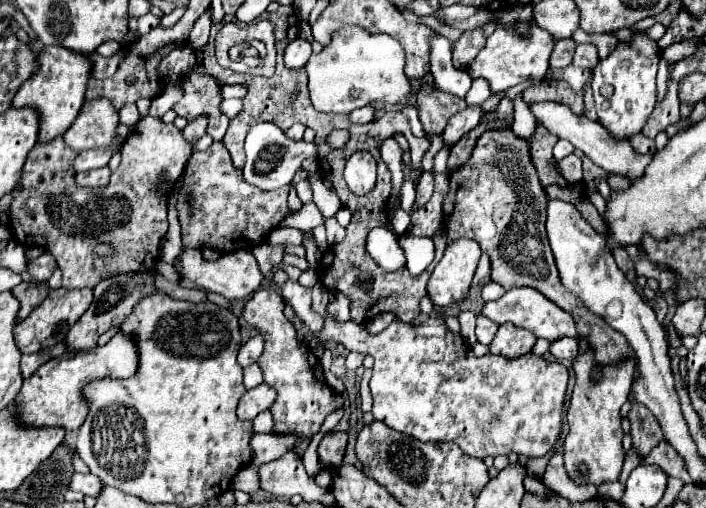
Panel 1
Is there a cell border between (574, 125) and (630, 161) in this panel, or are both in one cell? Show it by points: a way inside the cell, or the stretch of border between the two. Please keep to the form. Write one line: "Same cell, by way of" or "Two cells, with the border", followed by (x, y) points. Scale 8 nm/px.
Same cell, by way of (601, 148)

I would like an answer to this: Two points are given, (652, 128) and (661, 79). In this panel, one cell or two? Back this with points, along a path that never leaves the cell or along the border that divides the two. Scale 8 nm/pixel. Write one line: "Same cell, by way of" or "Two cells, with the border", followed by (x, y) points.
Two cells, with the border (657, 103), (662, 102), (662, 100), (664, 100), (664, 96), (666, 96), (666, 88), (668, 88), (668, 79), (670, 78)

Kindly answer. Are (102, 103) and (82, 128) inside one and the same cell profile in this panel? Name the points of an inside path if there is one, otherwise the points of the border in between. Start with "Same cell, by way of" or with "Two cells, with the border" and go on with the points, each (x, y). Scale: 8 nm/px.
Same cell, by way of (88, 115)

